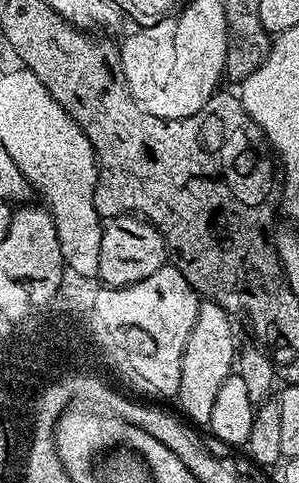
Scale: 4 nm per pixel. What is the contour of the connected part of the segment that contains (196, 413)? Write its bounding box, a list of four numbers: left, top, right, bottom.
[177,299,237,425]

